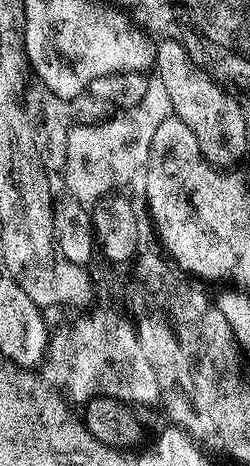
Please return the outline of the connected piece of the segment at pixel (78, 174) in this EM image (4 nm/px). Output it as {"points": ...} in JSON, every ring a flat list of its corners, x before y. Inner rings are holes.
{"points":[[152,76,147,83,145,97,133,108,128,110,127,117,113,119,97,125,76,124,67,134,66,141,66,165,63,177,67,185,68,194,77,198,81,205,89,209,94,207,102,198,113,192,125,189,129,185,139,195,145,193,145,181,148,180,148,157,149,145,152,144,153,136,163,121,172,116,172,103,169,101,169,93,166,92,164,82,158,76]]}

